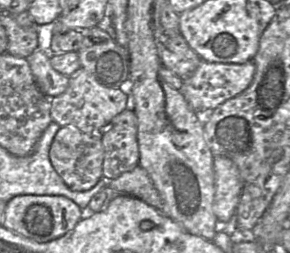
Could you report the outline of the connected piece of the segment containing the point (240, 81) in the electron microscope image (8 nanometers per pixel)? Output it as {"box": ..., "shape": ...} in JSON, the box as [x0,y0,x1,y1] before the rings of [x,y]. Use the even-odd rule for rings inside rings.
{"box":[179,60,255,112],"shape":[[[202,60],[193,74],[183,80],[179,91],[195,112],[214,110],[247,89],[253,81],[255,71],[253,60],[245,63],[214,63]]]}

